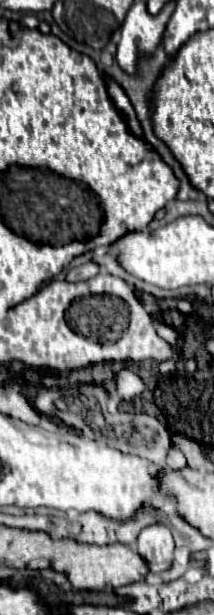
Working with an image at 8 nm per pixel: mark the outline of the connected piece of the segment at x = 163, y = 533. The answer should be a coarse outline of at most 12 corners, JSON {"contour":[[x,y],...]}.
{"contour":[[166,526],[140,532],[138,554],[146,564],[172,564],[174,540]]}

